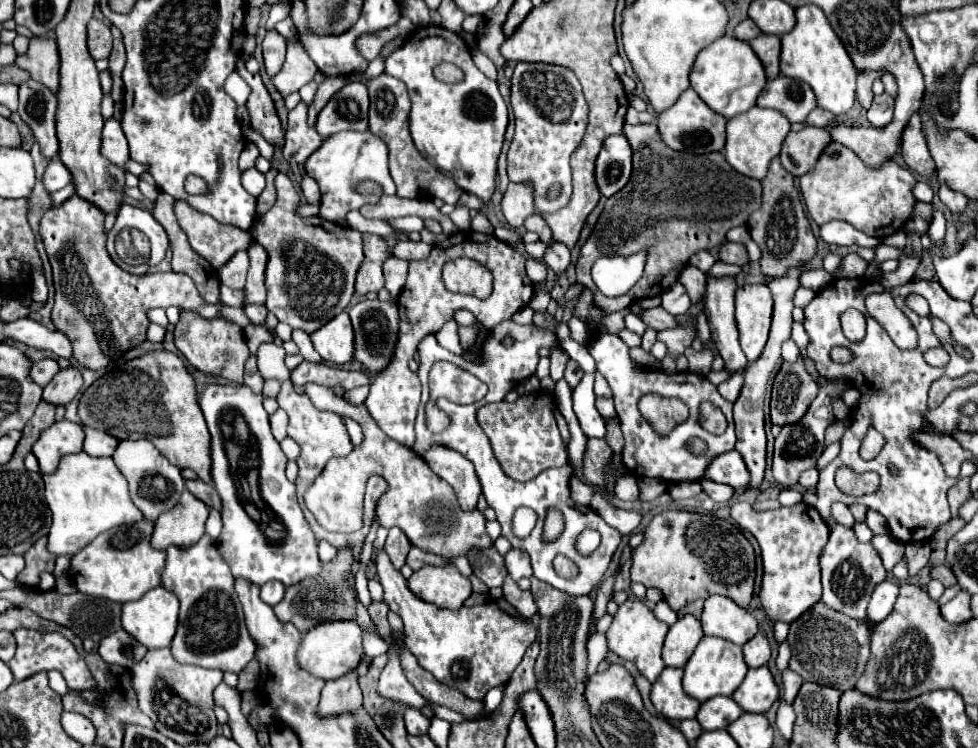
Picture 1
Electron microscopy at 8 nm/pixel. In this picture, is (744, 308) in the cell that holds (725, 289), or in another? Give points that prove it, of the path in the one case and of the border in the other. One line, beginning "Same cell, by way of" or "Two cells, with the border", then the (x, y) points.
Two cells, with the border (740, 284), (734, 296), (734, 308), (741, 349), (745, 352), (748, 363)

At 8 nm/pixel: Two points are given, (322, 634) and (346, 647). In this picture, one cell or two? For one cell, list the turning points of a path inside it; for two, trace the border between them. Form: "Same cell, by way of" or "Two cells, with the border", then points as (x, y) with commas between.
Same cell, by way of (333, 642)

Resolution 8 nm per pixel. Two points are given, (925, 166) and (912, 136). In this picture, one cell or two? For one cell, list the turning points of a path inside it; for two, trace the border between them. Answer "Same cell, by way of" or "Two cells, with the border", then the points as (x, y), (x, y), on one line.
Same cell, by way of (915, 154)

